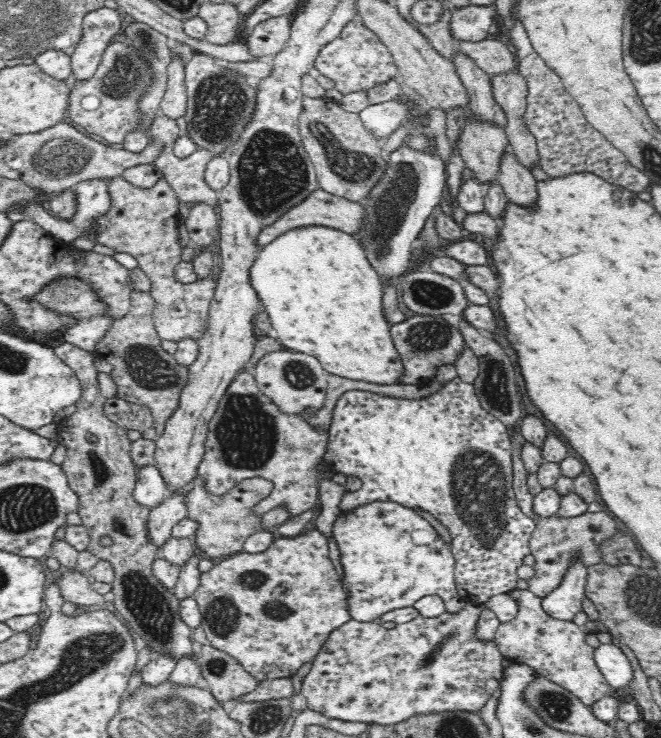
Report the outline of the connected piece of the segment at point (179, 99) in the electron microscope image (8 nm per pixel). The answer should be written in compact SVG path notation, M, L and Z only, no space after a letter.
M174 56L168 65L166 94L160 103L160 114L176 121L185 115L186 89L184 89L185 69L179 57Z

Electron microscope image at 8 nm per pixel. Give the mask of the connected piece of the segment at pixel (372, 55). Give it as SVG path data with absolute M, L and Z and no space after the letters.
M350 21L338 38L324 46L315 60L316 73L330 78L339 96L384 85L396 76L397 64L381 38L360 21Z

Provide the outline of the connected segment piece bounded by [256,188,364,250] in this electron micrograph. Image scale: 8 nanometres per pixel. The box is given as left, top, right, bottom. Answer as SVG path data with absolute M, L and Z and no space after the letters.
M317 188L304 201L298 202L296 206L290 206L290 210L286 210L278 220L274 220L272 224L264 226L256 238L256 247L261 250L263 246L270 244L274 238L278 238L278 236L288 230L292 230L292 228L312 226L314 224L329 226L330 228L356 235L362 228L362 218L364 218L364 207L359 202L351 201Z

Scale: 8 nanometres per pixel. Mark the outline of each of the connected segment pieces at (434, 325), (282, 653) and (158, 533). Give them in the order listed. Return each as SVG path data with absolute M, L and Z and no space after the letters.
M416 315L404 322L392 325L390 337L403 365L402 377L397 384L423 384L435 377L437 369L444 364L454 364L460 352L463 352L465 342L460 329L454 328L442 316Z
M312 524L312 526L308 526L295 537L283 536L276 539L260 554L250 554L242 550L240 553L215 561L214 566L210 570L201 574L200 584L193 594L202 613L200 626L202 626L202 630L206 633L209 644L232 656L249 675L254 676L259 681L280 677L292 677L296 674L304 662L310 662L320 652L320 646L324 644L328 636L336 628L339 628L338 626L346 624L351 619L346 610L346 606L348 606L346 591L342 587L340 575L338 575L338 572L334 569L334 565L332 565L332 561L330 561L330 557L328 556L329 552L328 537L317 529L316 525Z
M188 490L174 491L160 505L154 506L149 514L147 530L149 530L149 540L160 547L170 536L172 528L182 518L187 517L186 495Z

